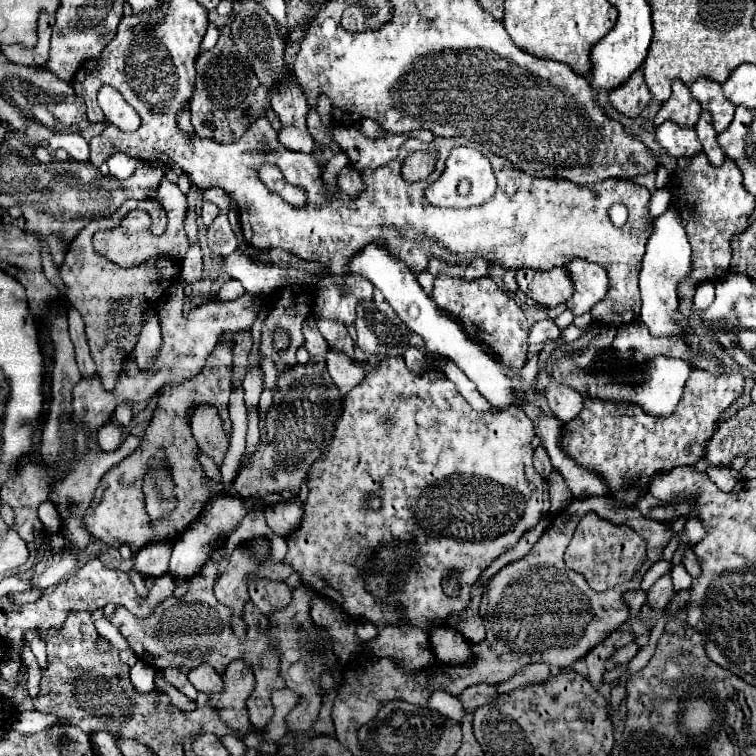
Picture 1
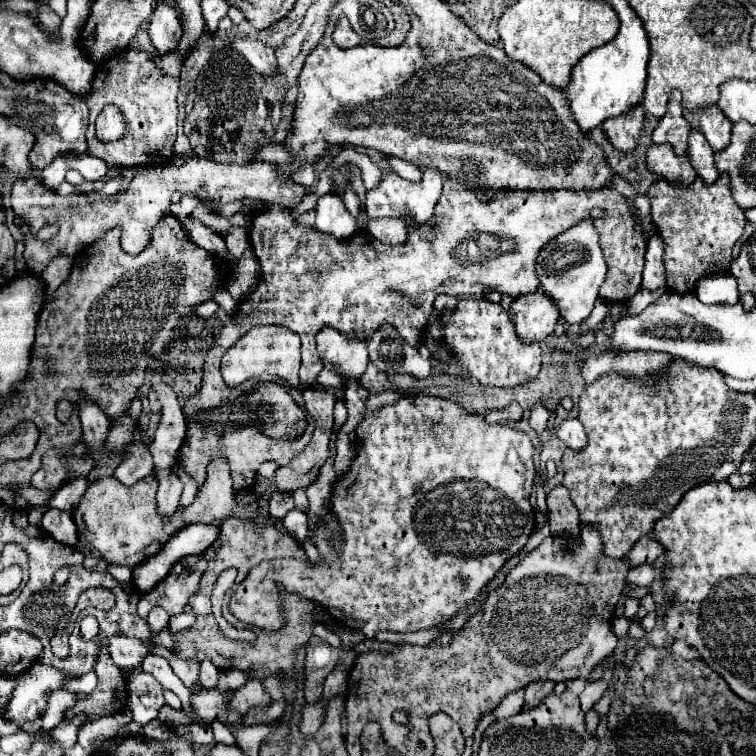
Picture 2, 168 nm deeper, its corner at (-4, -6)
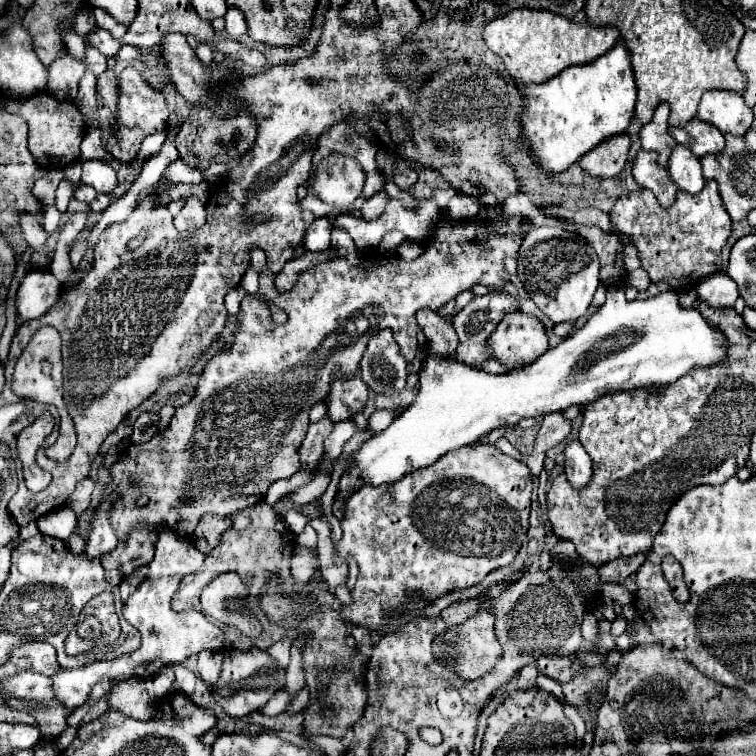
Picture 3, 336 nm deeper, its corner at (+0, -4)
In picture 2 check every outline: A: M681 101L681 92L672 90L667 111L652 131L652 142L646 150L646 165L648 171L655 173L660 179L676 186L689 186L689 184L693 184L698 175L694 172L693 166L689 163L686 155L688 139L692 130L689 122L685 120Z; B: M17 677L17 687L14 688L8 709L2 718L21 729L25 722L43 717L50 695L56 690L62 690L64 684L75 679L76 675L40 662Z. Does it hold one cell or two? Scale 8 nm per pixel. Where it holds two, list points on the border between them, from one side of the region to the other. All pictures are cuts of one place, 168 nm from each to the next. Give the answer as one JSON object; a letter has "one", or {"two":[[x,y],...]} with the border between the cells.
{"A":{"two":[[651,143],[666,142],[672,147],[676,155],[685,155]]},"B":"one"}

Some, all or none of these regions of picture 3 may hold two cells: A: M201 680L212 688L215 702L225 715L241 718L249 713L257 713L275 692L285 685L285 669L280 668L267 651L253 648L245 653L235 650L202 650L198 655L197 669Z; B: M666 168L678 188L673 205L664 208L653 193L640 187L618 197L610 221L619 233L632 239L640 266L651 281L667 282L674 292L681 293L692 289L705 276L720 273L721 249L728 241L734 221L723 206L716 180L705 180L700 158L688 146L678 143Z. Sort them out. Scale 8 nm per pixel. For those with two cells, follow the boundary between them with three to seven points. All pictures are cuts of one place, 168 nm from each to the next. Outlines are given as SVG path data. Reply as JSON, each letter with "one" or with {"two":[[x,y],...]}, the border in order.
{"A":{"two":[[224,651],[218,678],[211,686]]},"B":{"two":[[707,180],[696,193],[690,193],[683,189],[678,191]]}}

